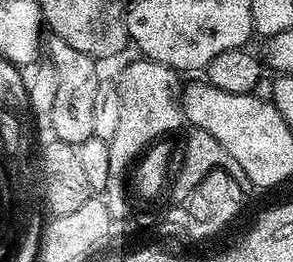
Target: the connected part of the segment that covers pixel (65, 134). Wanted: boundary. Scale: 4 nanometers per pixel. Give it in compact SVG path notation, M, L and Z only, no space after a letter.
M55 37L49 38L46 43L46 55L58 71L58 93L57 100L54 101L53 109L50 114L52 120L52 131L57 140L78 145L82 141L93 138L97 134L96 131L96 98L100 95L100 71L97 60L91 59L86 53L78 53L78 49L66 45L66 41Z

